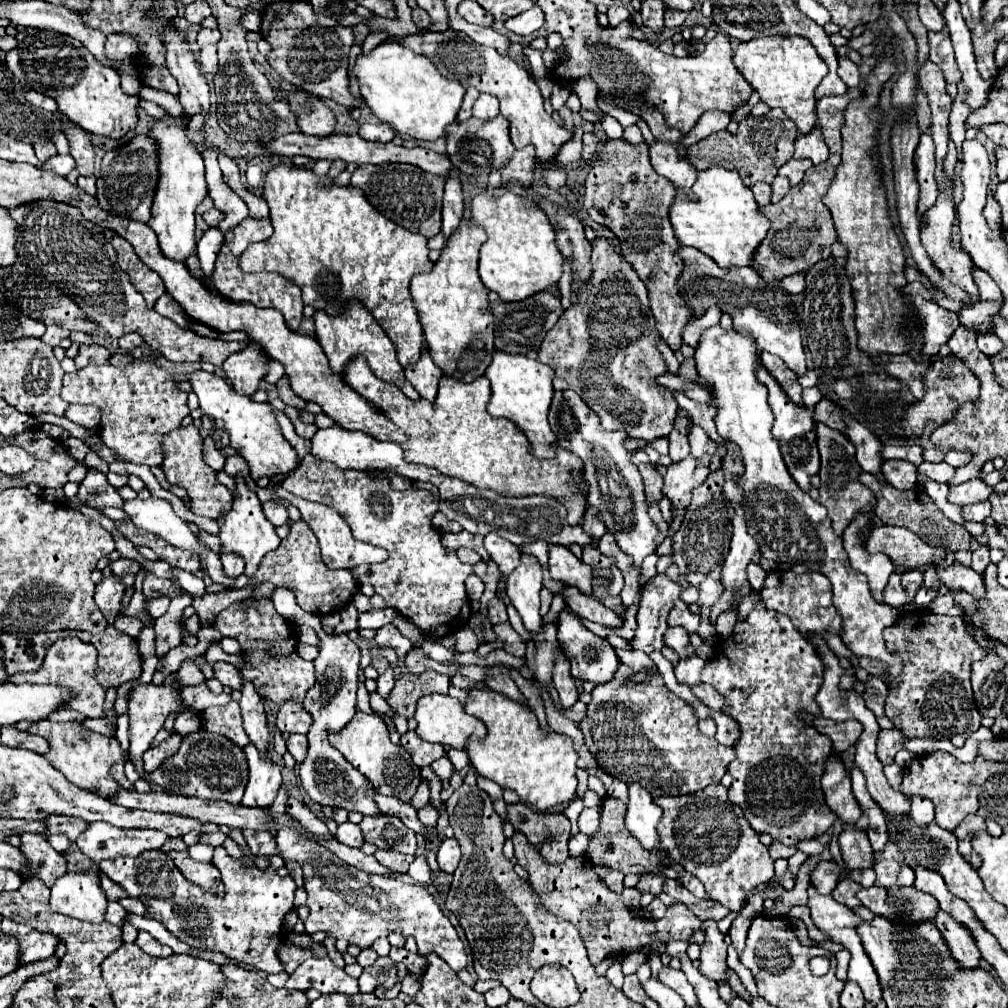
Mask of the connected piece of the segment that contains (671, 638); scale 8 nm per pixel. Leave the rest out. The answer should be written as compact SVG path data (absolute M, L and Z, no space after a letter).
M668 629L664 633L664 643L674 649L678 653L680 659L688 659L690 653L688 653L688 633L684 633L684 629Z

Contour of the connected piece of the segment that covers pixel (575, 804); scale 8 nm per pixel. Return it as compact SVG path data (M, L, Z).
M576 797L572 803L563 811L563 813L568 817L571 822L571 836L579 833L579 828L577 825L577 820L579 814L584 809L582 798Z

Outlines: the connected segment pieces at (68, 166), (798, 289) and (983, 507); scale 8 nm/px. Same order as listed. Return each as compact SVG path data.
M54 155L52 159L48 159L48 161L44 163L44 169L46 169L46 171L52 171L52 173L56 173L56 175L66 177L72 169L76 169L76 163L74 163L74 159L72 159L70 155Z
M798 273L792 277L784 277L784 281L780 281L780 285L788 295L798 295L804 291L804 275Z
M988 501L978 503L978 505L966 505L966 507L962 507L962 517L966 521L978 521L978 523L982 523L988 515L990 515L990 503Z

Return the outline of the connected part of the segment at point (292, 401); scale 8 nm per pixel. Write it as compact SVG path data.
M282 377L282 379L276 383L276 391L278 391L278 397L280 397L286 405L292 405L292 407L304 411L304 399L300 399L300 397L290 389L288 377Z

